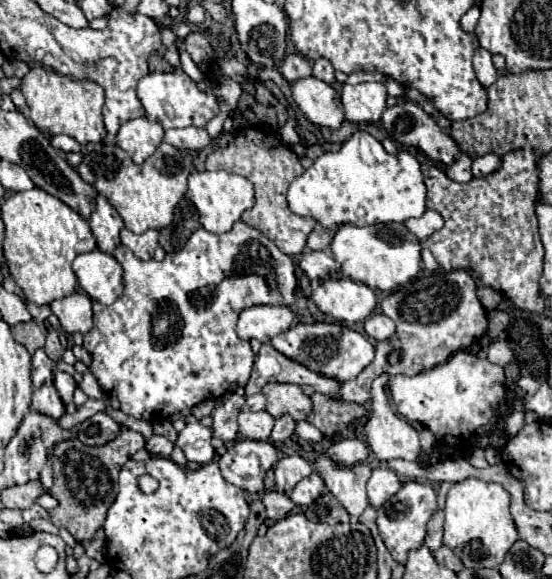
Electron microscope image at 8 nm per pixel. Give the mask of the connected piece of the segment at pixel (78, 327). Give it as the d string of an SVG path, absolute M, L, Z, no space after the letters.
M77 291L69 297L57 299L51 305L51 311L59 317L61 327L67 333L87 333L93 327L93 319L91 319L91 297Z

